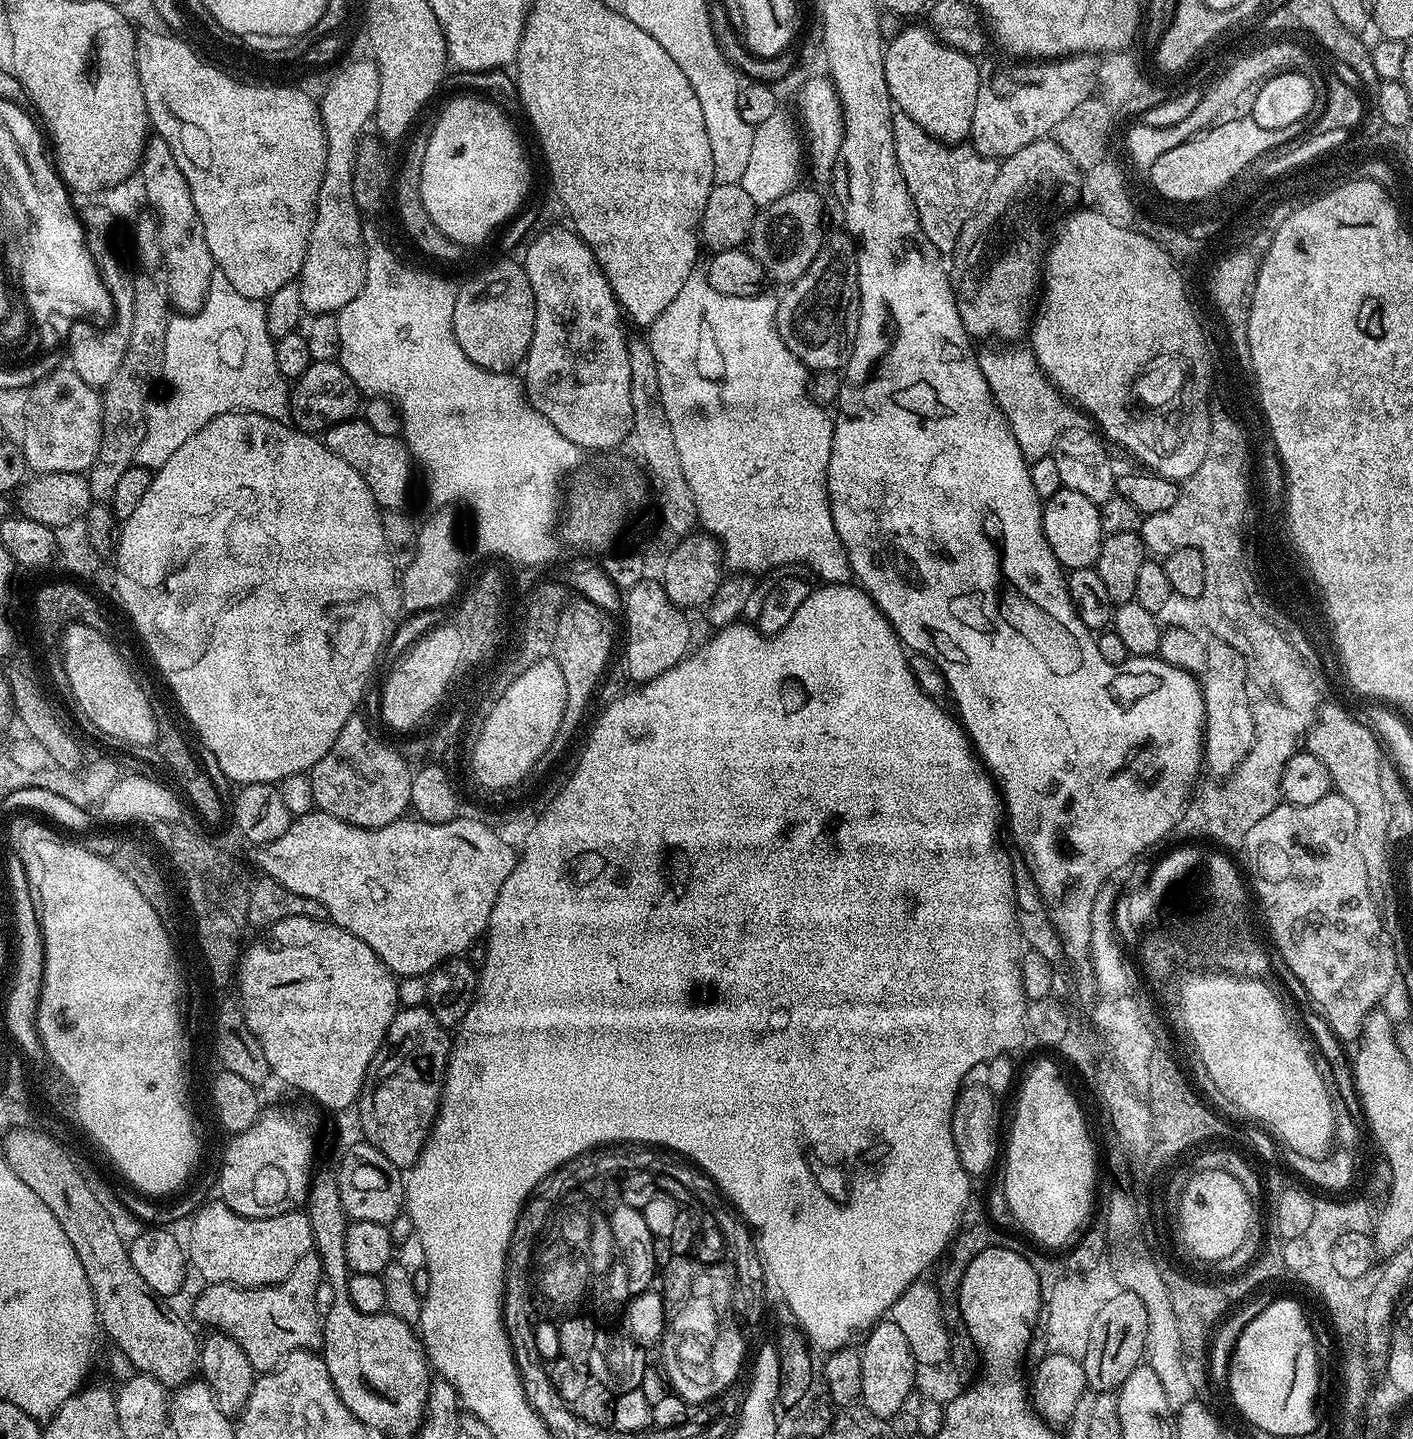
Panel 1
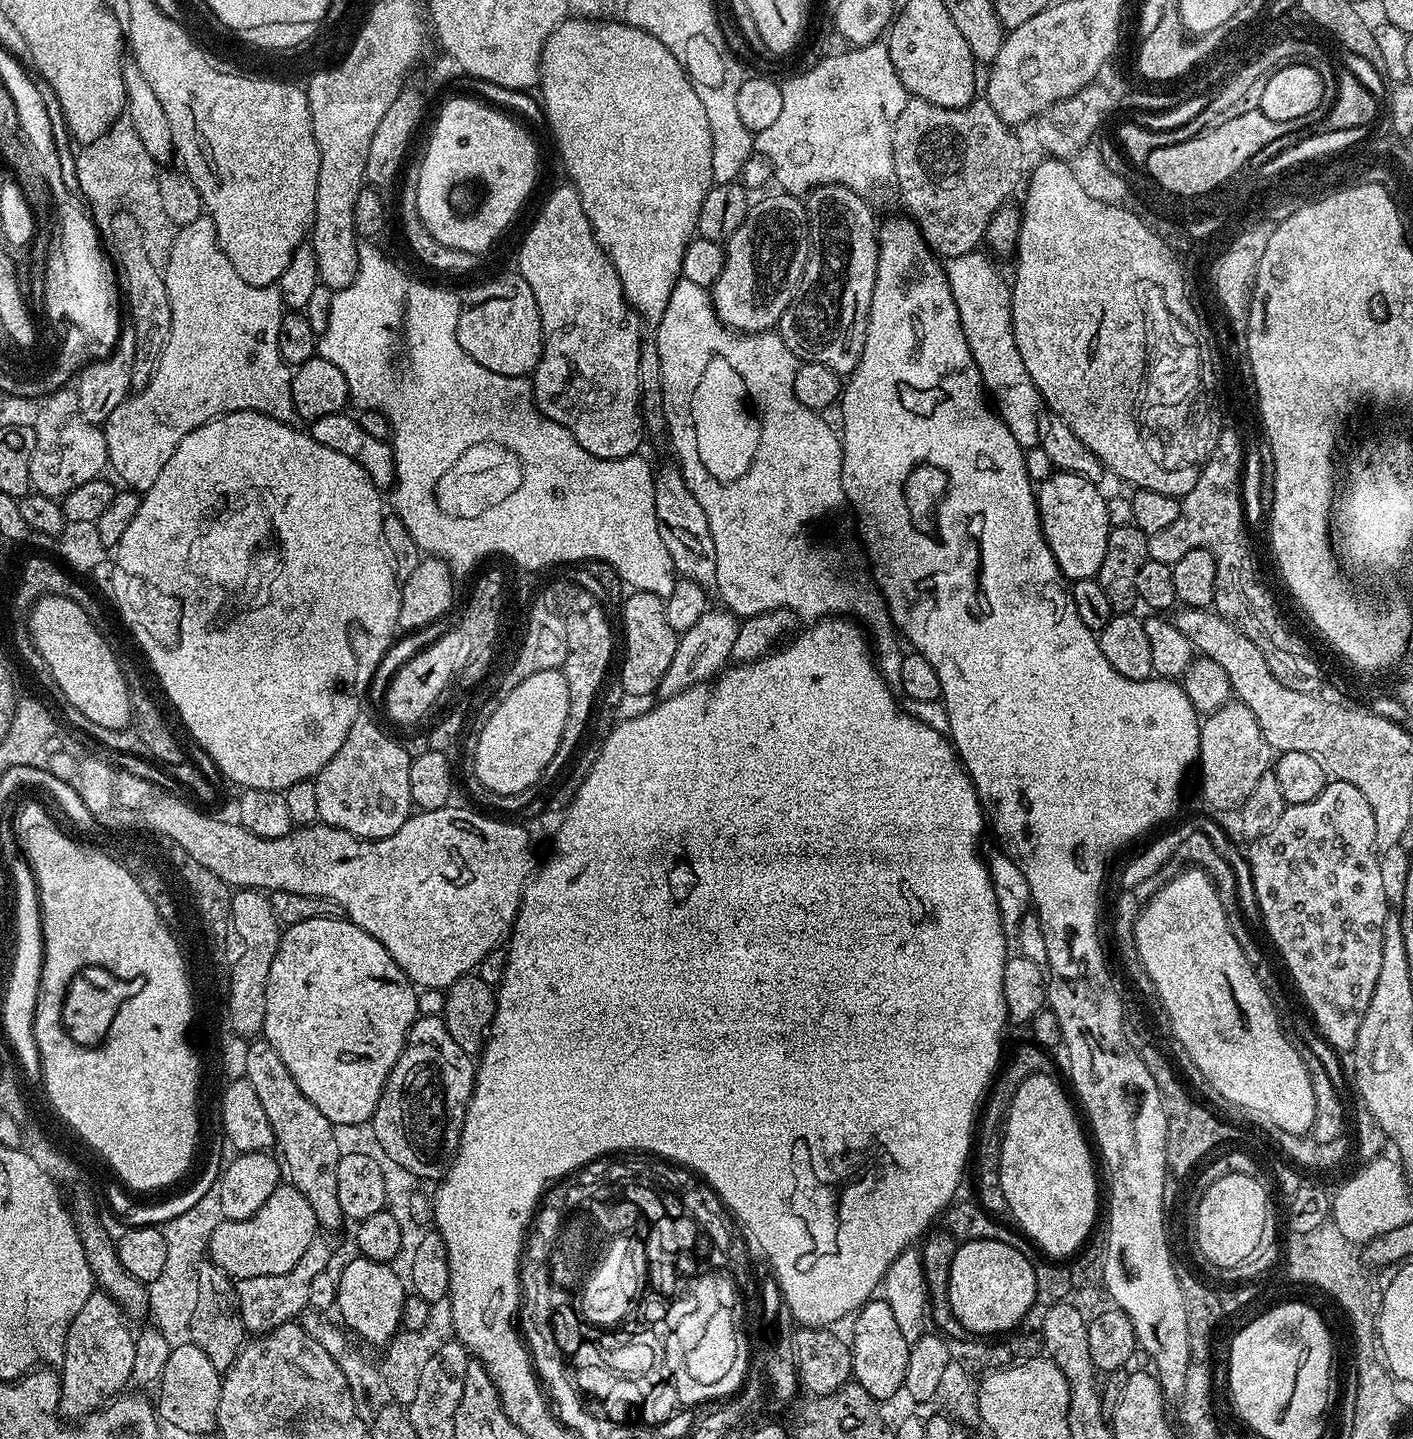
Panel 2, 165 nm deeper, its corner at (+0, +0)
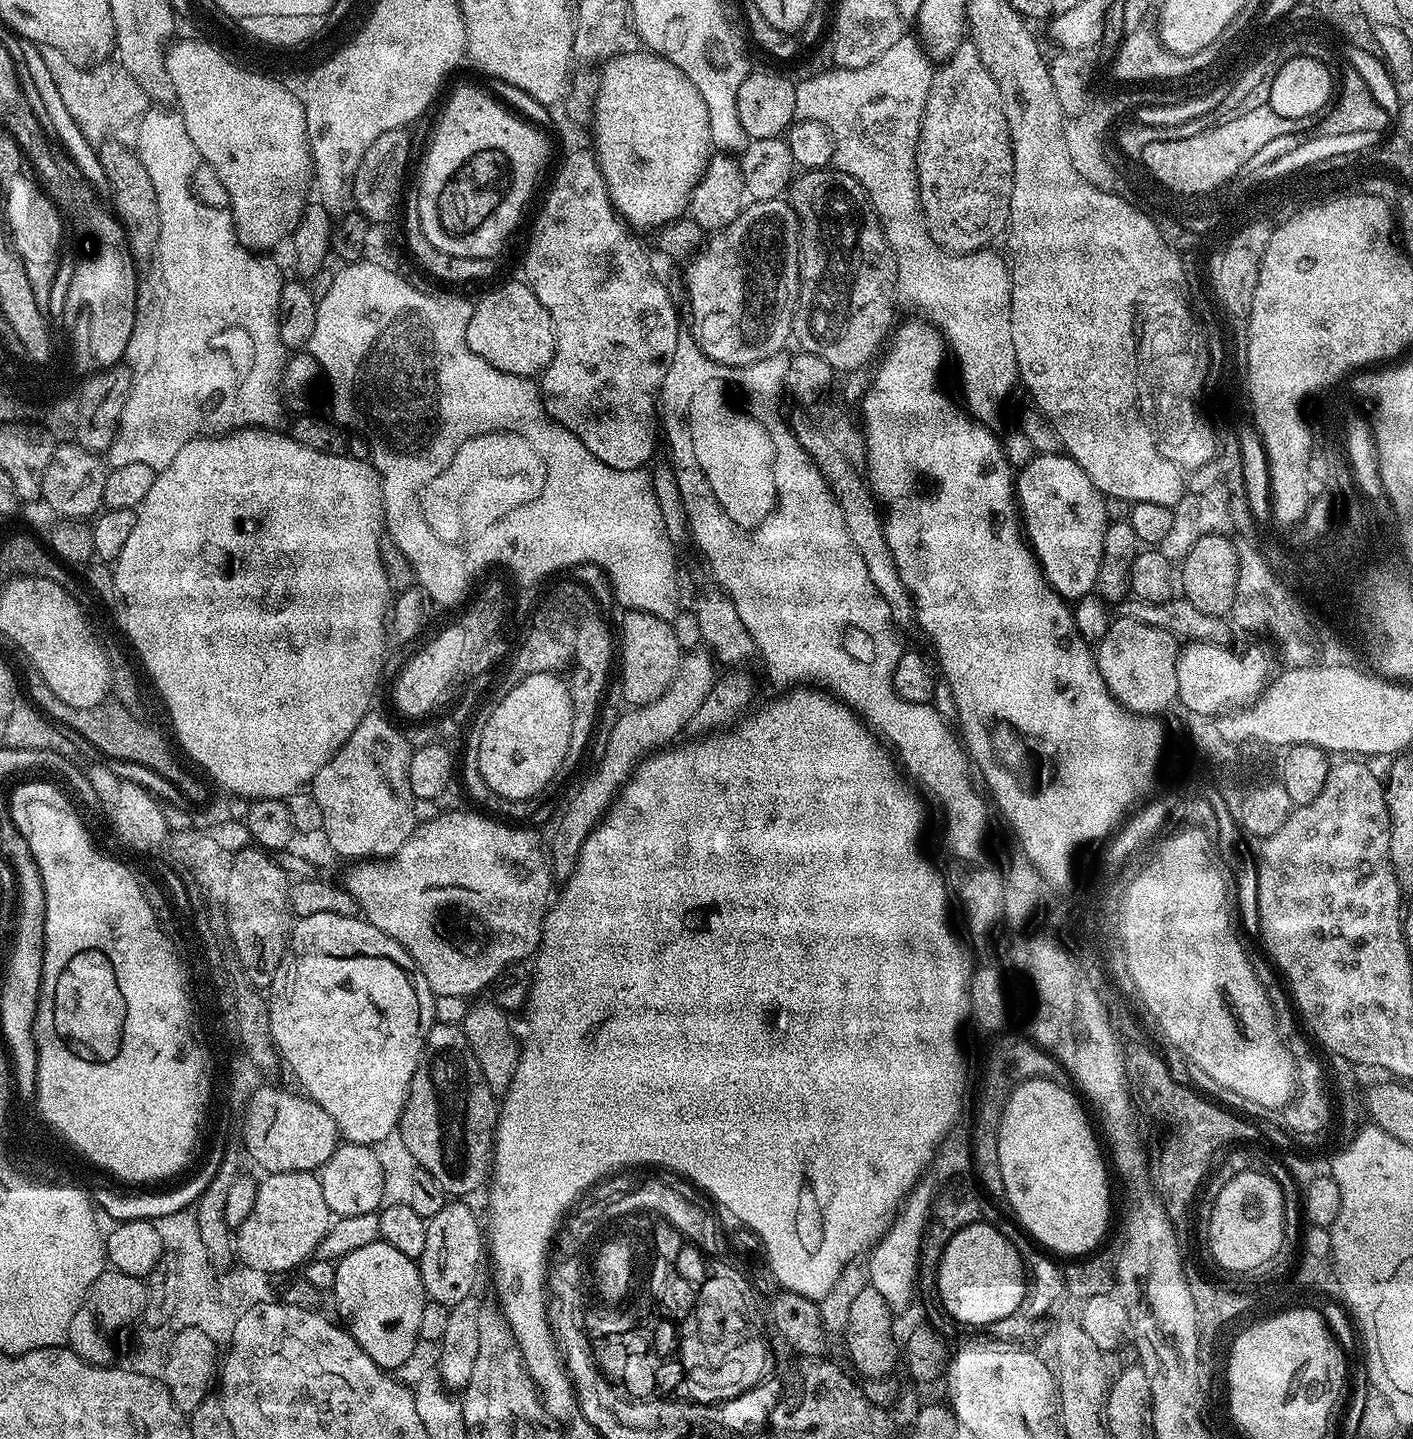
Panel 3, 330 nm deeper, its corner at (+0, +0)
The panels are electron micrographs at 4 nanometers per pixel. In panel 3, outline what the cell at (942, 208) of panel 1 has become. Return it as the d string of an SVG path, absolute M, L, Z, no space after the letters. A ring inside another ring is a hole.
M964 38L944 64L932 73L926 110L916 147L916 183L924 219L934 242L945 252L976 252L989 247L995 236L1005 235L1009 217L1008 194L1011 192L1009 173L1011 160L1008 150L1008 123L1002 110L1002 98L990 70L982 62L971 39Z

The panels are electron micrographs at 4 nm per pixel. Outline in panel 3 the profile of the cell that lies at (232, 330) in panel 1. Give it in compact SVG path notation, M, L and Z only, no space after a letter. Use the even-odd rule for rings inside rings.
M168 106L149 107L134 133L134 147L146 170L150 170L154 194L158 194L158 242L154 260L160 263L164 305L160 308L160 325L156 328L154 343L160 348L160 360L150 360L143 369L148 380L137 380L140 388L131 388L128 392L106 460L112 468L142 462L142 466L161 472L174 462L174 454L186 442L200 436L227 436L240 428L275 429L279 425L276 423L284 416L280 396L286 349L278 334L276 311L284 280L279 266L268 257L271 255L257 254L248 245L241 244L236 222L227 207L206 205L196 195L193 180L202 161L179 111Z

